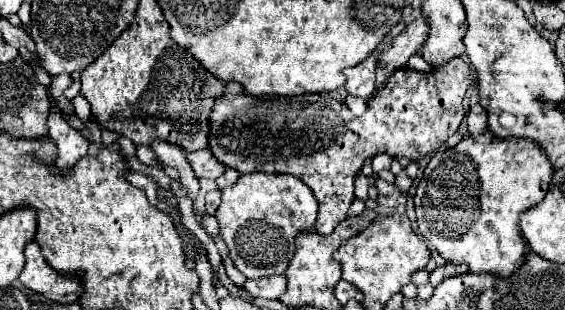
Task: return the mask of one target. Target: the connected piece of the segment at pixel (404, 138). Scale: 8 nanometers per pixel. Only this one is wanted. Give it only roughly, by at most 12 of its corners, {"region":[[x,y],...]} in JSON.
{"region":[[460,57],[398,69],[362,117],[326,95],[228,93],[208,149],[302,179],[330,235],[380,153],[418,161],[466,115]]}

